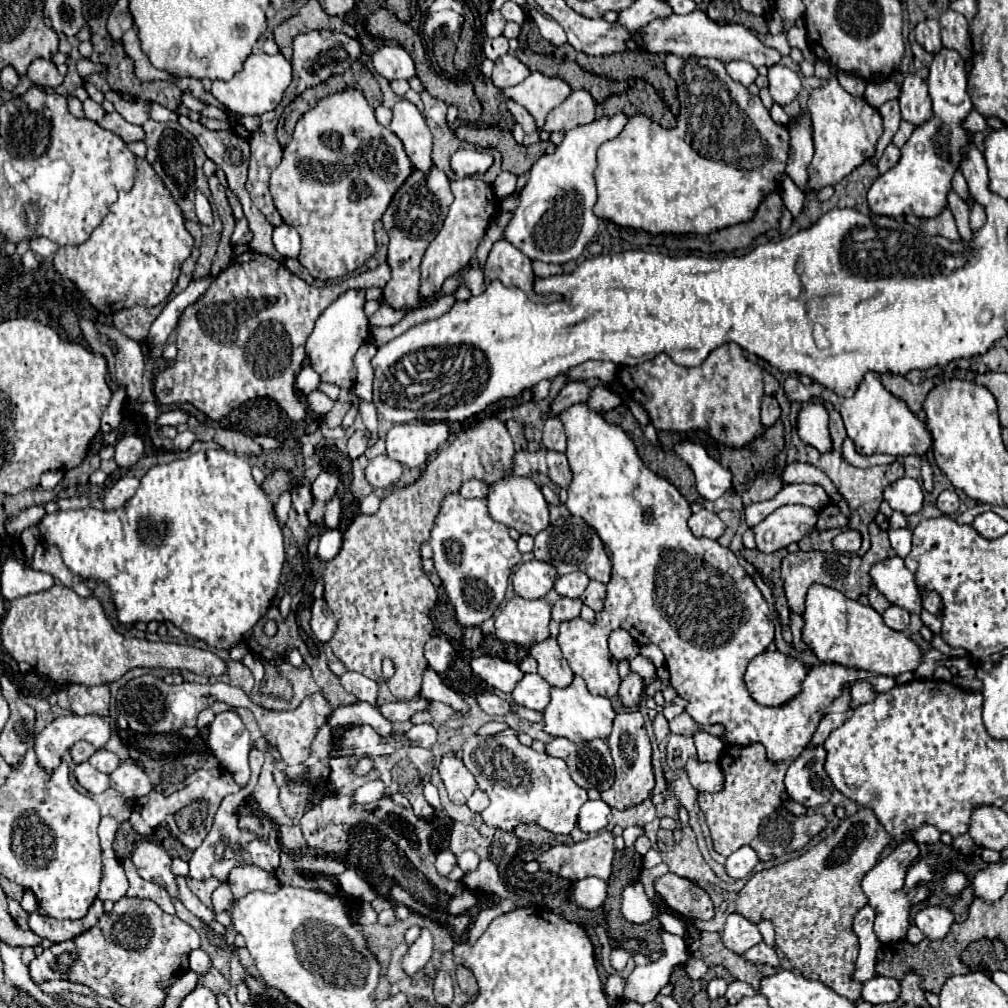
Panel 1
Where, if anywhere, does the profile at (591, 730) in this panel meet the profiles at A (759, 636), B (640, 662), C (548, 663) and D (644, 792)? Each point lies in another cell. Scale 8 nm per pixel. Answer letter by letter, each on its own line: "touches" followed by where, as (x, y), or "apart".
A: touches (588, 688)
B: apart
C: touches (566, 686)
D: touches (613, 719)

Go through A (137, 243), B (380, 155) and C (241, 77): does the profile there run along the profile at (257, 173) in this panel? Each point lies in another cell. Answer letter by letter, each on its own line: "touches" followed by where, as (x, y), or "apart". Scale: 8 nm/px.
A: apart
B: touches (270, 190)
C: touches (266, 112)

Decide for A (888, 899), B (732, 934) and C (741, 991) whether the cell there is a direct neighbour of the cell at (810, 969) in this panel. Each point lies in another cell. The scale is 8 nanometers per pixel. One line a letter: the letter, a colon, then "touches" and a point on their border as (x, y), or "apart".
A: touches (863, 877)
B: touches (745, 917)
C: apart

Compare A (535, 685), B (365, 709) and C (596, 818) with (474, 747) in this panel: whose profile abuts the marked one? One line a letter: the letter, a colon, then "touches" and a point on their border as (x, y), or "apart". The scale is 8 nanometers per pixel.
A: apart
B: apart
C: touches (579, 811)

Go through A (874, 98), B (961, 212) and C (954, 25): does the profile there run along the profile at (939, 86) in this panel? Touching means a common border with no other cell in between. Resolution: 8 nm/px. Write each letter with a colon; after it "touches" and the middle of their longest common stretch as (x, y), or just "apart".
A: apart
B: touches (946, 196)
C: touches (956, 51)

